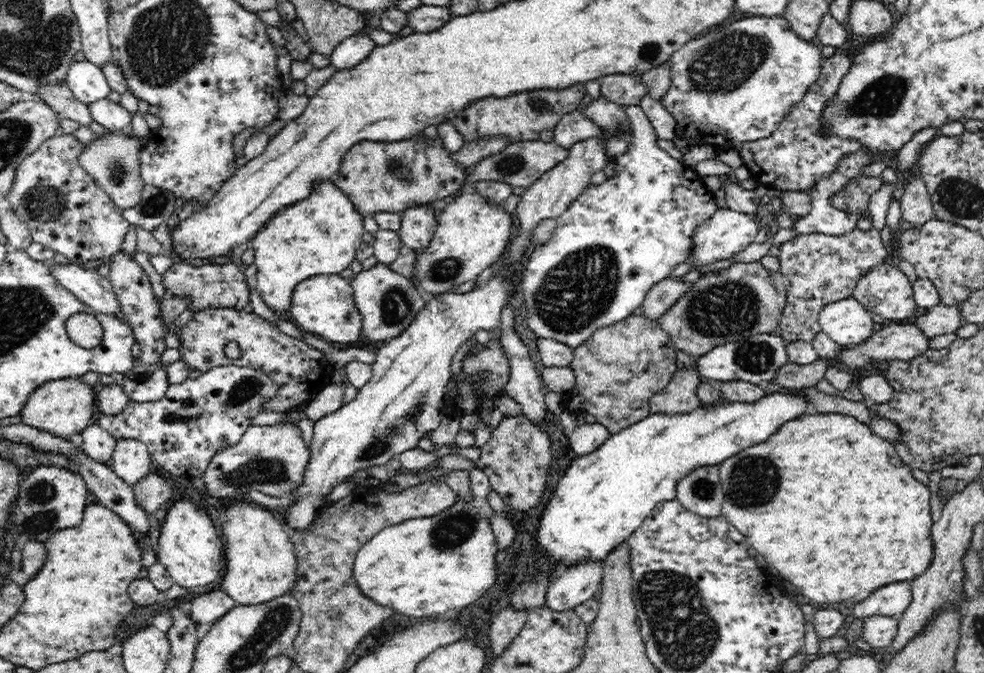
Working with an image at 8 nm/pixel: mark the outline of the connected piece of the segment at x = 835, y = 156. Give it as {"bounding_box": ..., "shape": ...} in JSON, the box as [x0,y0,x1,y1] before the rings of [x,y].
{"bounding_box":[736,53,861,194],"shape":[[[836,53],[825,58],[818,80],[810,85],[804,98],[795,104],[787,118],[778,124],[778,128],[769,137],[760,141],[743,142],[736,146],[743,164],[759,185],[768,187],[778,194],[783,191],[807,192],[815,187],[820,177],[835,168],[844,153],[853,153],[861,148],[860,141],[856,139],[820,133],[822,132],[822,119],[820,119],[822,110],[826,108],[826,102],[830,102],[832,96],[836,96],[836,90],[842,78],[848,74],[850,66],[851,62],[845,55]]]}

